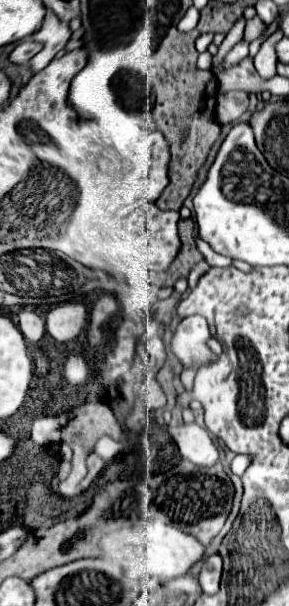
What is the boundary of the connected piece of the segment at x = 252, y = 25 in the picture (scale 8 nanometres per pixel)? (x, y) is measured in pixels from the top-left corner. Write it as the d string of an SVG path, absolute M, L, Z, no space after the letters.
M255 16L255 18L247 20L247 26L245 26L245 40L247 40L247 42L257 40L265 30L267 30L267 24L265 24L259 16Z

